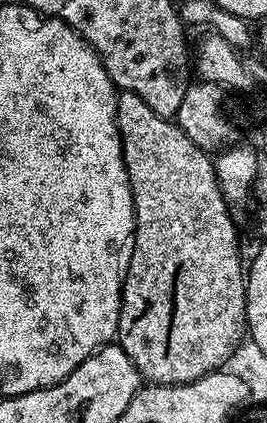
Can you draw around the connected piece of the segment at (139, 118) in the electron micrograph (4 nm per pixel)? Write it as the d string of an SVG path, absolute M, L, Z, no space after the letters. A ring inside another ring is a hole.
M121 91L117 96L117 128L121 134L121 148L125 158L127 177L133 194L133 238L131 250L127 255L125 273L121 285L121 312L117 322L116 342L131 357L137 372L142 380L149 385L170 387L173 383L190 383L199 377L209 375L213 371L224 368L229 355L242 343L246 334L245 322L245 284L246 268L241 265L241 247L237 244L237 227L233 224L233 215L229 212L230 204L225 198L219 181L217 180L217 168L212 158L208 159L207 151L199 145L195 145L183 129L173 119L164 119L143 97L135 97L135 93Z

